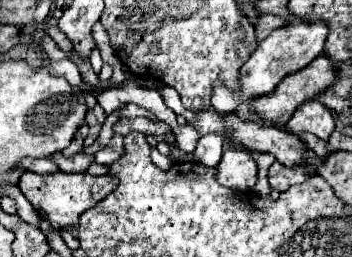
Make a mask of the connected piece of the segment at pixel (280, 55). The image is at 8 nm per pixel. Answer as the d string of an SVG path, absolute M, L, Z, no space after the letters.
M294 19L286 27L272 31L264 41L258 43L258 49L252 53L252 57L248 59L248 63L242 65L238 89L232 91L224 83L220 83L220 81L214 83L214 87L212 87L212 99L210 99L212 109L218 115L228 115L228 113L234 113L240 103L244 103L248 99L262 97L266 93L272 93L276 89L276 85L286 75L304 69L310 61L314 61L324 51L326 35L328 35L328 27L324 23L304 23L300 19Z

